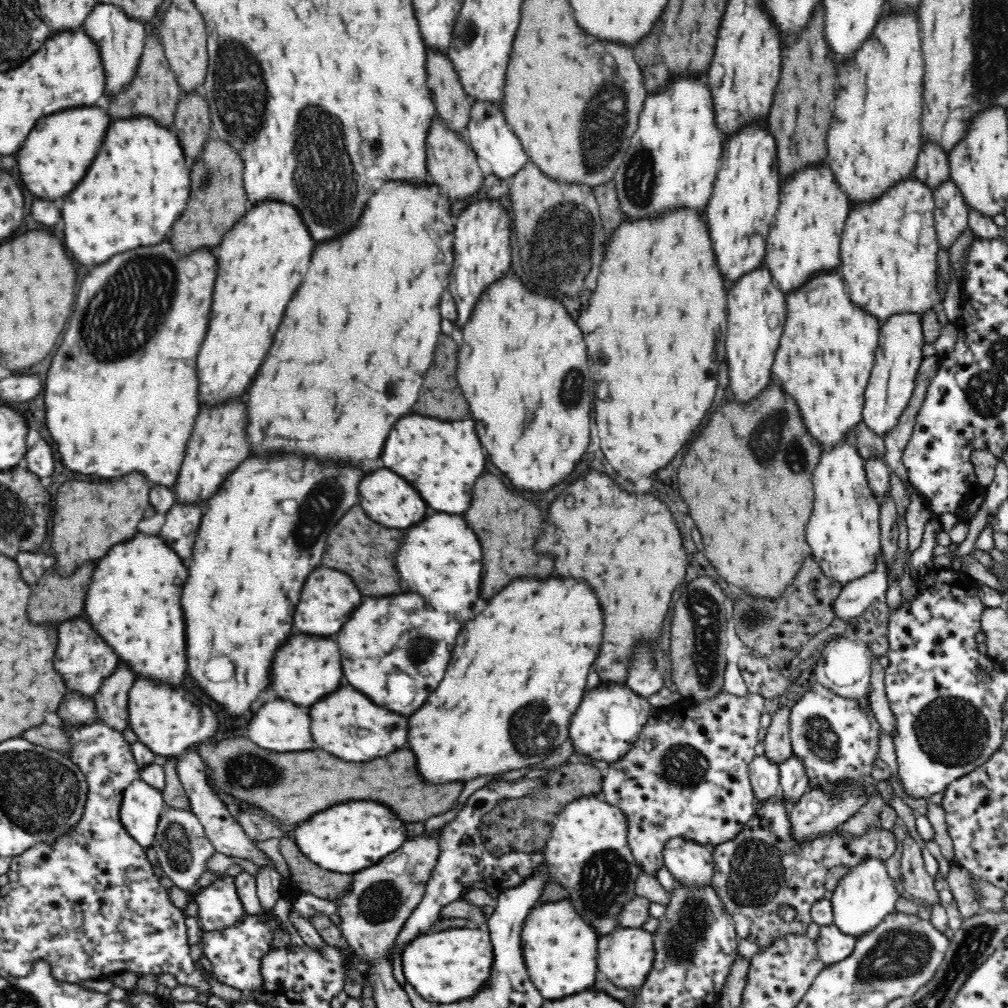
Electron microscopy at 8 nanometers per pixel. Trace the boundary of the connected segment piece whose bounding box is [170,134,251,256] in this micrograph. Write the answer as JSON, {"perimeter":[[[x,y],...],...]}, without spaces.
{"perimeter":[[[212,134],[200,158],[190,161],[192,196],[188,200],[188,210],[172,226],[170,244],[180,256],[188,256],[198,248],[218,246],[224,234],[230,230],[251,206],[243,185],[243,162],[238,153],[217,135]]]}

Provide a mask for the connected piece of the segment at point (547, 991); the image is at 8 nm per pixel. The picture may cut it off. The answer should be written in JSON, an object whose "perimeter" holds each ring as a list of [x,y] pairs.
{"perimeter":[[[567,899],[532,908],[521,930],[523,958],[530,980],[546,1000],[558,1000],[590,988],[596,980],[599,935],[584,922]]]}

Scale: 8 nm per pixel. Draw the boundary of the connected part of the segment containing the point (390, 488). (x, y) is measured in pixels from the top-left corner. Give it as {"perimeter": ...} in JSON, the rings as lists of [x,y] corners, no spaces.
{"perimeter":[[[388,468],[376,470],[372,476],[366,476],[360,482],[360,504],[374,522],[386,528],[410,528],[424,520],[428,512],[428,506],[422,496],[404,478],[400,478]]]}

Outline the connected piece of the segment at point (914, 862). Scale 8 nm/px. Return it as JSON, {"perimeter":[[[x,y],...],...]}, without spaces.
{"perimeter":[[[921,854],[917,858],[902,858],[902,879],[906,893],[914,898],[931,905],[940,902],[939,892],[934,885],[935,878],[926,872]]]}

